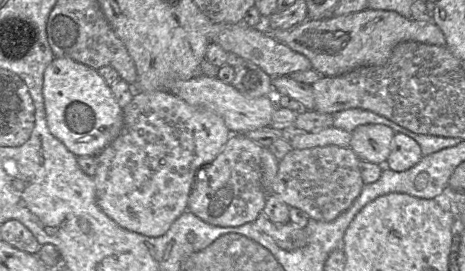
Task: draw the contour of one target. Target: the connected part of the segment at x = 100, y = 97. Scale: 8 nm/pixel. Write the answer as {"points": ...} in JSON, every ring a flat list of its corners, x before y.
{"points":[[54,57,43,75,46,122,51,134,75,156,96,156,120,133,123,109,97,70,68,57]]}

